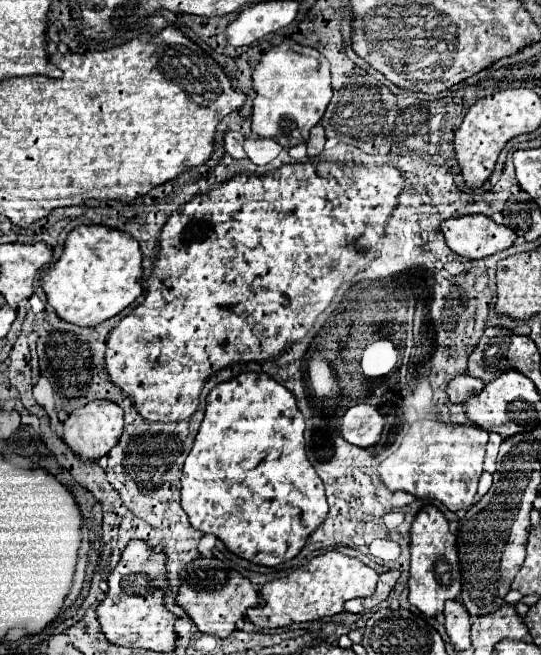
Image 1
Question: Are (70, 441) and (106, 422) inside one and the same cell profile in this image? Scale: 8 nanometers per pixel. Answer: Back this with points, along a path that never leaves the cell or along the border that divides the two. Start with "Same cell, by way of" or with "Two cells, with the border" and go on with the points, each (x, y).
Same cell, by way of (88, 439)

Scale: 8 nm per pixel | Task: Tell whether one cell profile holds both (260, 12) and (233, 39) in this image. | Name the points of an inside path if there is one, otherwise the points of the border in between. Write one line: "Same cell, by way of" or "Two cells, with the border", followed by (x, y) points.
Same cell, by way of (249, 21)

